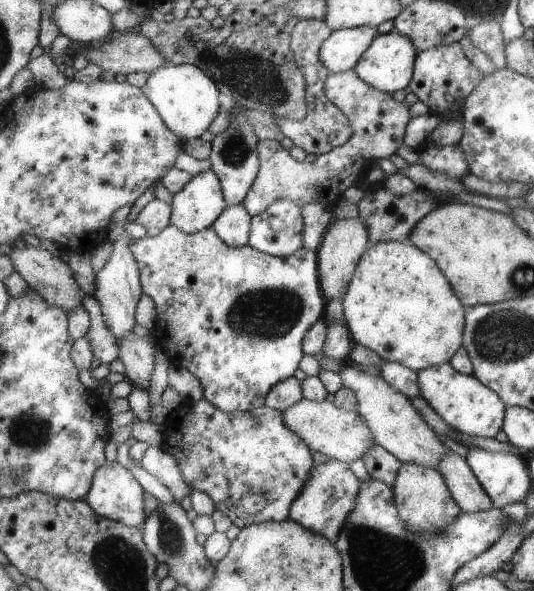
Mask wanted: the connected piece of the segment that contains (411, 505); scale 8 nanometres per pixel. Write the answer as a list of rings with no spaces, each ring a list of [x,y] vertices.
[[[404,463],[397,477],[394,491],[399,513],[407,523],[407,527],[411,527],[415,533],[439,535],[443,529],[455,523],[461,513],[464,513],[447,486],[445,476],[435,467]]]

